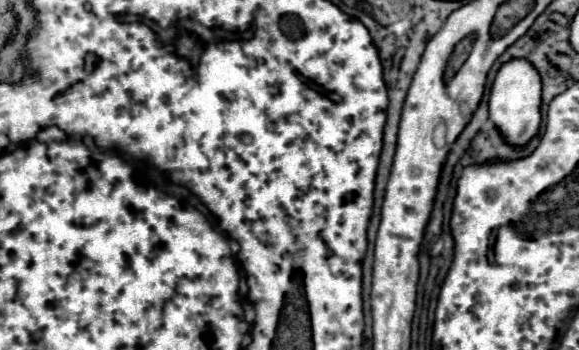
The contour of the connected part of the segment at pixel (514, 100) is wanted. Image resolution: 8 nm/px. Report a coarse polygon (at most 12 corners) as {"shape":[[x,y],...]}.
{"shape":[[527,59],[497,71],[489,121],[523,147],[541,123],[541,81]]}

